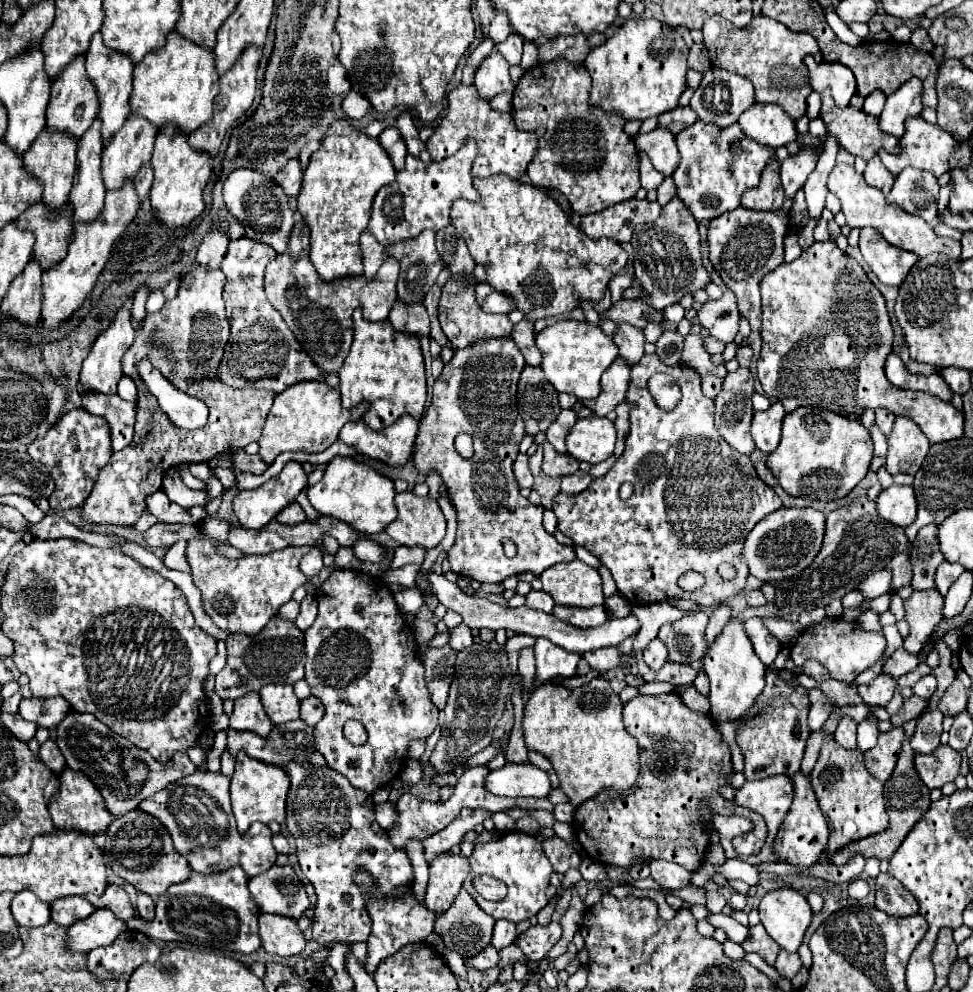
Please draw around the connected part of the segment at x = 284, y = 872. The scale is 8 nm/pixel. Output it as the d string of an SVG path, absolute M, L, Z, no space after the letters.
M289 864L271 866L267 872L251 878L249 892L259 910L267 914L281 914L297 920L309 908L307 892Z

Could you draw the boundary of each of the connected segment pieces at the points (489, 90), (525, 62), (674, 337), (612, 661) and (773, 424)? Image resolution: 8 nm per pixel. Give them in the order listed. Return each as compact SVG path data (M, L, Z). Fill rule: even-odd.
M491 52L475 72L475 88L483 100L491 100L501 92L513 92L515 84L509 76L509 64L499 52Z
M525 42L525 46L523 46L523 60L521 60L521 66L523 66L523 70L529 70L529 68L533 68L535 64L537 64L537 46Z
M663 332L657 340L657 356L663 364L675 366L681 360L681 334L679 332Z
M607 646L607 648L597 648L593 652L585 652L581 654L589 666L593 670L599 670L599 672L605 672L609 668L617 668L621 666L621 652L615 648L615 646Z
M779 402L771 404L771 408L765 412L755 412L753 424L751 424L751 436L759 450L771 454L779 446L783 416L785 416L785 410Z

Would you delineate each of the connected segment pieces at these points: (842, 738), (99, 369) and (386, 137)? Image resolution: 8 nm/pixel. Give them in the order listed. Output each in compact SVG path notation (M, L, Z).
M847 716L841 718L835 730L835 740L847 750L857 750L857 724Z
M127 302L115 316L115 322L97 338L97 342L93 344L89 356L83 362L83 370L81 370L81 388L83 392L97 392L97 394L117 394L117 382L123 376L123 368L121 368L121 358L123 354L129 350L129 346L135 340L135 330L131 324L131 302Z
M393 126L393 128L385 128L385 130L379 134L377 140L379 140L379 144L385 148L385 152L389 154L395 170L399 172L399 170L403 168L403 164L405 164L407 148L405 148L405 144L403 144L397 128L395 128L395 126Z

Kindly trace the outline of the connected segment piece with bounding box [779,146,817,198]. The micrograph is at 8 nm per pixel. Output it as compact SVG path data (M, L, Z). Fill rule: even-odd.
M803 148L801 152L797 152L795 156L789 156L781 168L781 186L785 190L785 198L793 198L797 194L799 188L803 188L807 176L813 172L817 164L817 154L813 152L813 148Z

